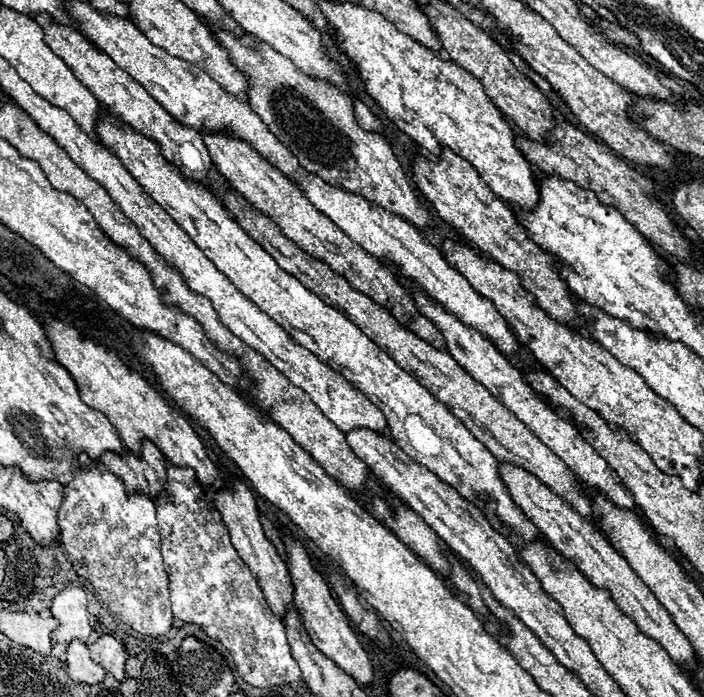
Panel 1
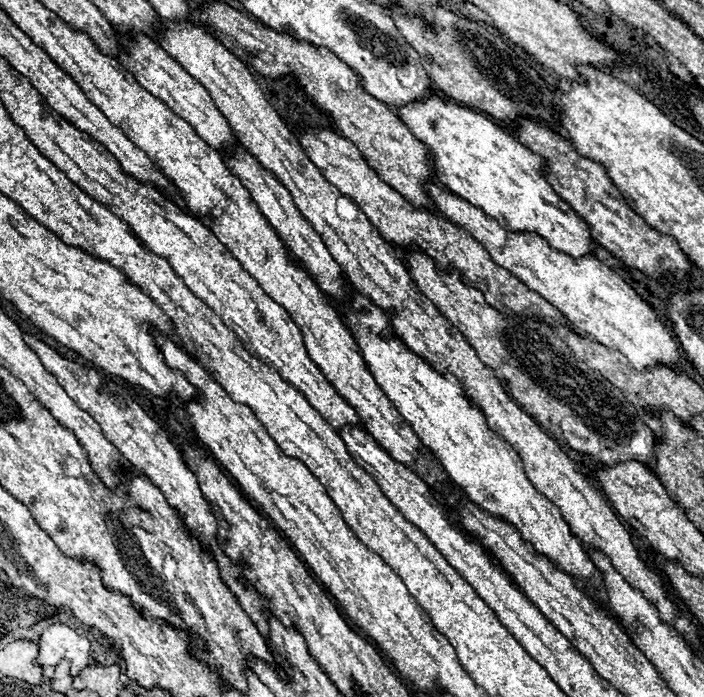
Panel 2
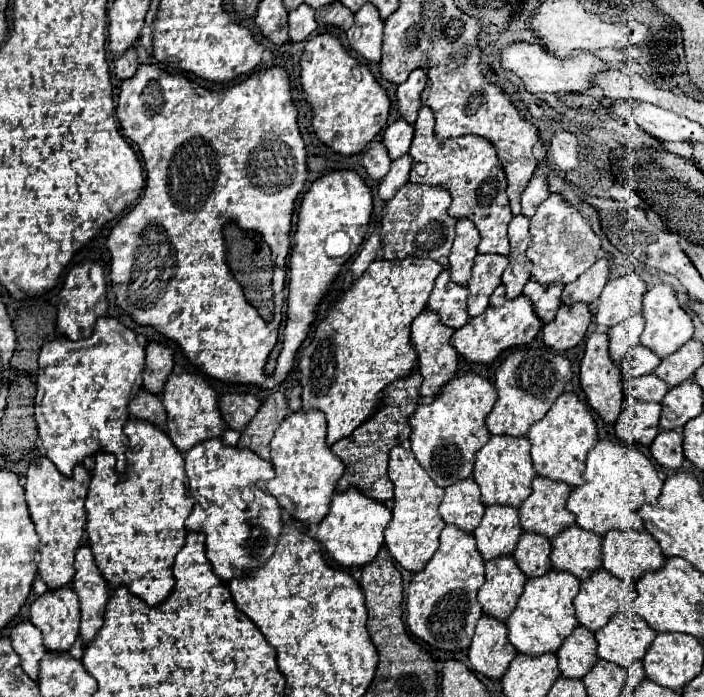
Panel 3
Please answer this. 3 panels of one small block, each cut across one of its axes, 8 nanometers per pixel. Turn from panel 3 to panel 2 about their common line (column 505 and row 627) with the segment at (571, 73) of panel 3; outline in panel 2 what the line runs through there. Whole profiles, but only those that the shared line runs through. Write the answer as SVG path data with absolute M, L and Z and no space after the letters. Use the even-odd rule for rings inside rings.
M52 624L40 636L36 664L56 666L60 660L70 662L70 674L76 678L90 664L90 642L78 636L66 624Z

